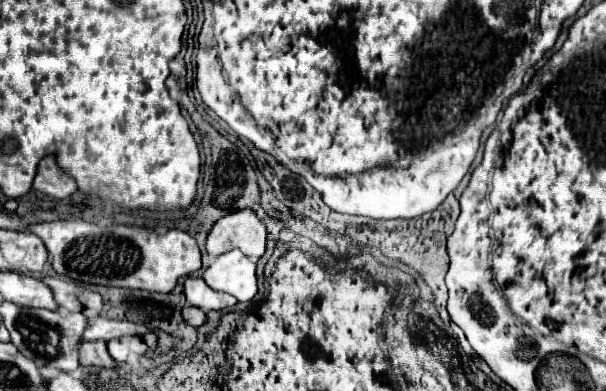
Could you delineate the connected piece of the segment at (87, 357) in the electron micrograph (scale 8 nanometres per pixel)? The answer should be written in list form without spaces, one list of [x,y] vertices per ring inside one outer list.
[[[84,342],[80,348],[80,364],[82,366],[114,366],[106,350],[106,342]]]

